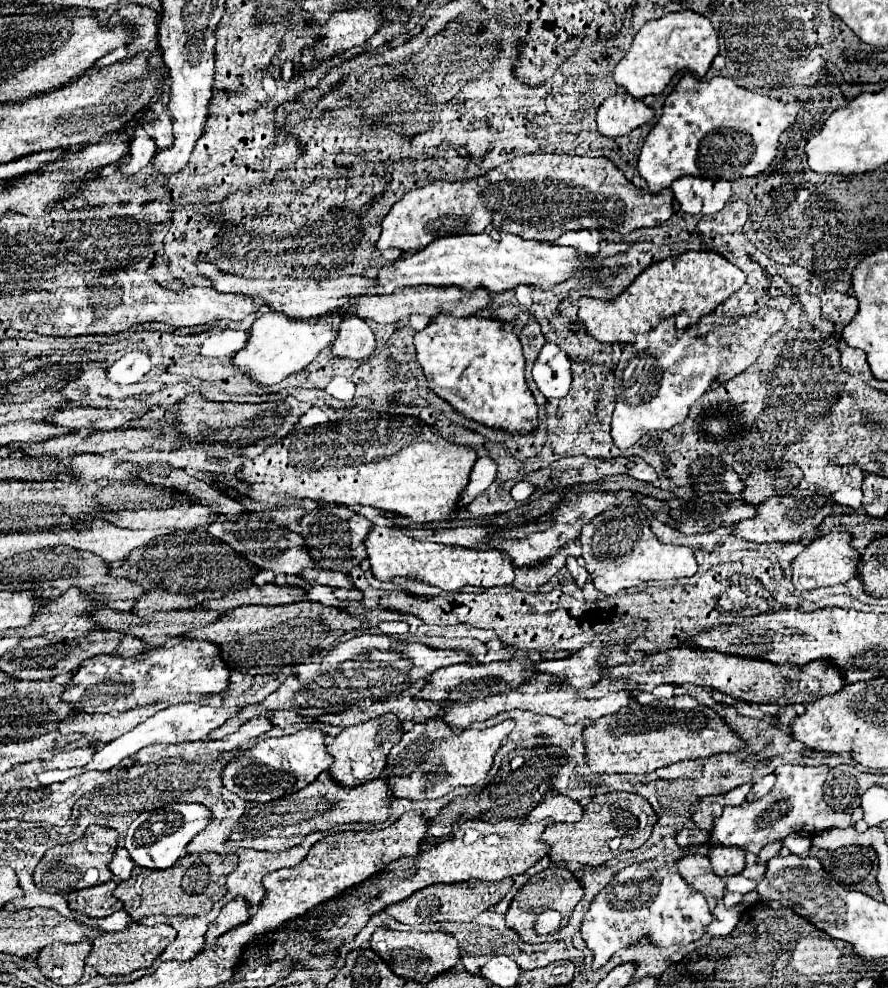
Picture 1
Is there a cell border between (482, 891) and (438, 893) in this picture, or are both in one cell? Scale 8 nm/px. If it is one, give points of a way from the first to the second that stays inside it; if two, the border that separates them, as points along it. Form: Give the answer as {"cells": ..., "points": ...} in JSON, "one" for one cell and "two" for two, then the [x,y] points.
{"cells":"one","points":[[460,892]]}

